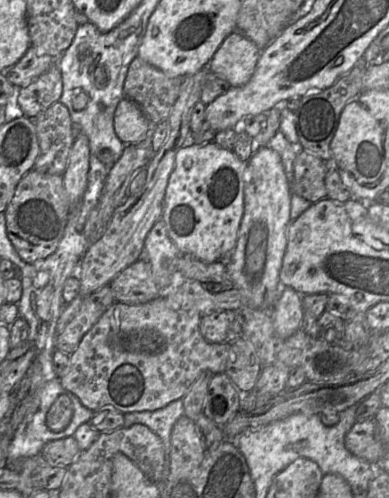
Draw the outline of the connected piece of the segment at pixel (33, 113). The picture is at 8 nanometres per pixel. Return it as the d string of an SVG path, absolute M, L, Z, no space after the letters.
M55 62L28 86L20 88L17 101L23 117L34 120L41 112L59 102L62 92L62 74L58 62Z

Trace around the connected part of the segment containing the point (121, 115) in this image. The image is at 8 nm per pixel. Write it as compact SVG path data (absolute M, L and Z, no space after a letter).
M123 98L114 113L114 130L126 145L151 137L152 125L136 103Z

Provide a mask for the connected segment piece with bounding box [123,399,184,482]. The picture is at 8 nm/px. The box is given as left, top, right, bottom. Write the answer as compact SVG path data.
M175 400L161 409L155 411L141 411L141 412L128 412L124 413L124 425L123 427L130 427L133 424L143 424L150 428L154 433L156 433L162 440L165 456L166 456L166 474L164 477L164 482L167 479L169 472L169 459L170 459L170 444L171 444L171 432L176 421L184 415L183 400Z

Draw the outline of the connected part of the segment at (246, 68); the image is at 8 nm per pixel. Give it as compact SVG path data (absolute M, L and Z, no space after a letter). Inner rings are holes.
M234 31L222 42L208 63L207 69L227 81L231 87L239 87L246 84L252 77L261 51L245 35Z

